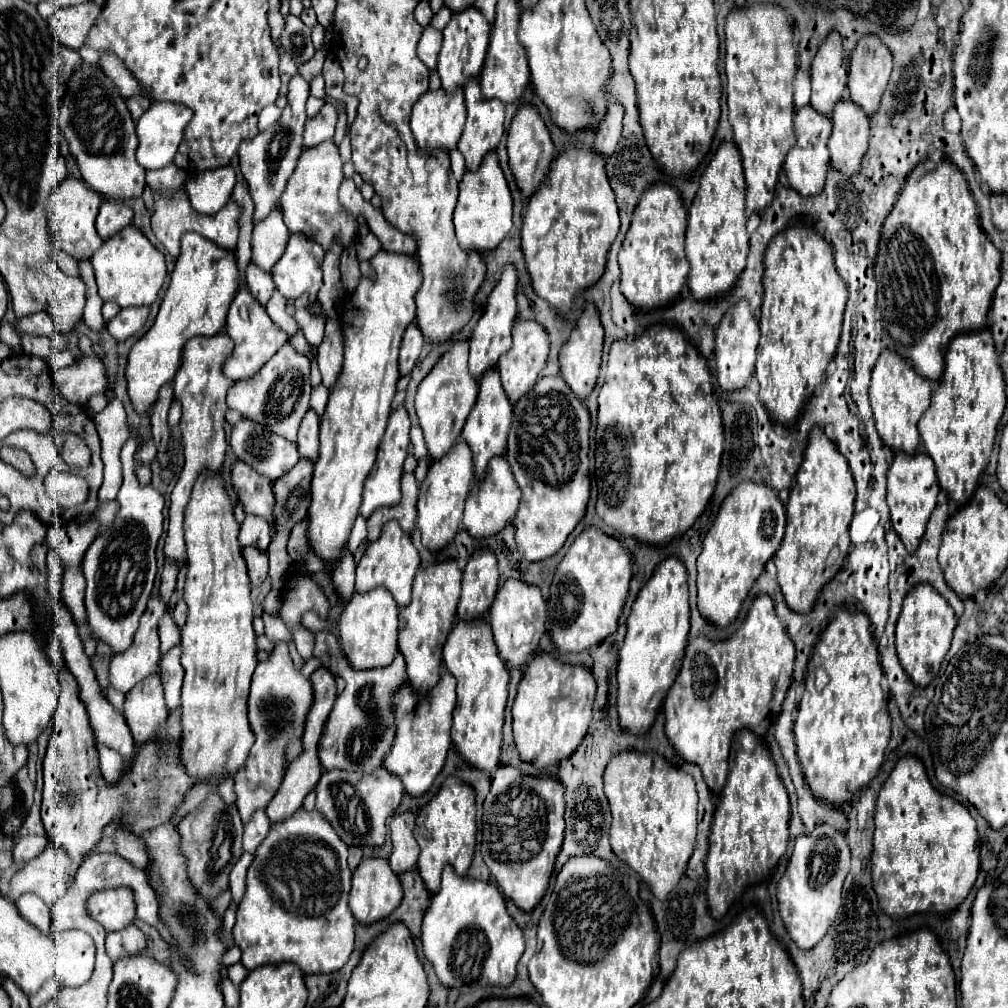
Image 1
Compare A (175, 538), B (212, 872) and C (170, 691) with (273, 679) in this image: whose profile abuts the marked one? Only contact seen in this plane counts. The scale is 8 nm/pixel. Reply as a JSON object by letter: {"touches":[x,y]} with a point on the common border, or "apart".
{"A":"apart","B":{"touches":[239,814]},"C":"apart"}

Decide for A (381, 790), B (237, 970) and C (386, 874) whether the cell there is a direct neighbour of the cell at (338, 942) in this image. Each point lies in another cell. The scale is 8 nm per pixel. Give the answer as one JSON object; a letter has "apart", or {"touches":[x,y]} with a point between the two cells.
{"A":{"touches":[332,827]},"B":{"touches":[244,966]},"C":{"touches":[348,898]}}

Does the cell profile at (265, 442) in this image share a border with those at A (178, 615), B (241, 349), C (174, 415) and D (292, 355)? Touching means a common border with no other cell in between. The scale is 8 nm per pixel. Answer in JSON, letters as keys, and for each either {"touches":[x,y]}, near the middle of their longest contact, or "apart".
{"A":"apart","B":"apart","C":"apart","D":{"touches":[268,428]}}

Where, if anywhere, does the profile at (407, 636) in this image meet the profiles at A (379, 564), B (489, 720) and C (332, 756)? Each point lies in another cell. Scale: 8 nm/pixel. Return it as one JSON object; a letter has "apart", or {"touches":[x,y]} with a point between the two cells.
{"A":{"touches":[411,590]},"B":{"touches":[444,643]},"C":{"touches":[404,663]}}

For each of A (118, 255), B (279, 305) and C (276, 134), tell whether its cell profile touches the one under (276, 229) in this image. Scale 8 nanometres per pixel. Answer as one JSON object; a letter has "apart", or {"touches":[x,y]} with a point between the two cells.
{"A":"apart","B":"apart","C":{"touches":[267,213]}}

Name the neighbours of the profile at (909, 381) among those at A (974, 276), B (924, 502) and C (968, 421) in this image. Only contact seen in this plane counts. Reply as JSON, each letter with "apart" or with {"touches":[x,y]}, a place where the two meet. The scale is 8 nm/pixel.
{"A":{"touches":[908,361]},"B":{"touches":[907,452]},"C":{"touches":[921,416]}}

